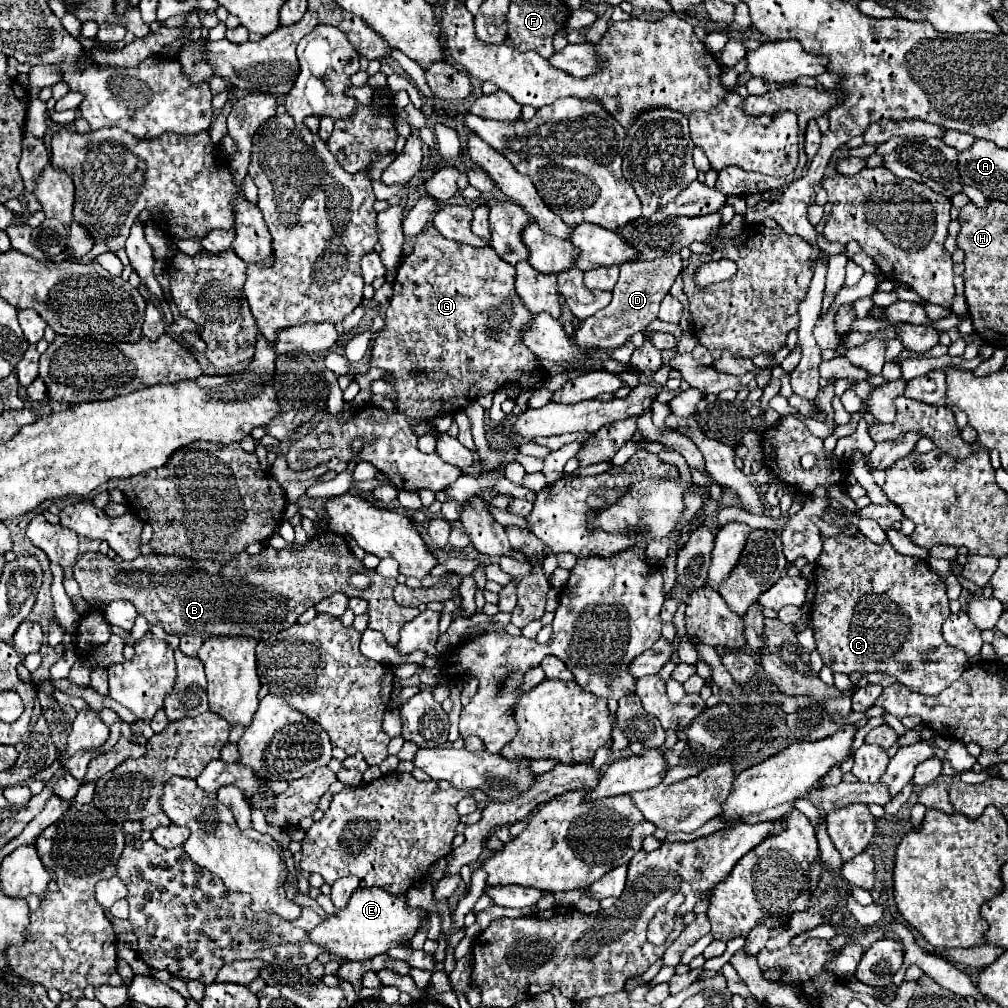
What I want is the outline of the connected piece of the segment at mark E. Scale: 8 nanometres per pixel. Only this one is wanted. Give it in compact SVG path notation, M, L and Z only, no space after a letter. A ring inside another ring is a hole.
M358 888L350 902L336 914L326 916L314 930L308 932L310 940L344 960L370 960L376 954L384 954L392 946L408 942L422 926L424 914L420 910L406 908L406 898L392 896L380 888ZM366 956L366 958L364 958Z

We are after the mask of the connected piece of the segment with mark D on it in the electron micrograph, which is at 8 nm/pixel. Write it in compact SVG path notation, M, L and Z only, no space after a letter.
M678 254L648 260L648 262L628 262L620 266L620 278L612 290L612 302L592 314L590 318L582 320L580 326L572 334L572 346L582 350L596 350L596 348L620 348L624 346L634 332L644 332L646 326L658 318L660 300L668 294L674 278L682 270L682 260Z

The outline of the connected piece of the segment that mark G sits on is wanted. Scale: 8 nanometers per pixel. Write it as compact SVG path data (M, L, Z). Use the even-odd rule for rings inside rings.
M428 226L426 232L422 232L422 234L416 236L416 240L414 240L414 252L410 256L402 258L402 264L400 264L400 268L396 272L396 278L394 278L394 296L392 296L390 306L386 310L386 326L378 332L378 336L374 340L372 362L370 362L370 366L378 366L378 368L382 368L382 370L386 370L386 372L392 374L390 382L394 384L394 388L398 392L396 408L400 408L400 412L412 414L414 418L418 418L420 414L432 414L432 416L438 416L438 414L456 414L470 400L474 400L474 398L478 398L480 394L486 394L486 392L496 392L506 382L518 382L522 388L532 388L532 386L536 386L536 382L542 380L542 366L540 366L540 362L536 362L534 354L520 342L520 330L524 326L528 326L530 312L522 306L520 298L516 298L514 278L516 278L516 270L508 262L504 262L494 252L492 246L474 248L474 246L468 246L468 244L462 244L462 242L448 240L434 226ZM436 358L442 358L442 362L436 364ZM412 370L422 370L422 374L420 376L412 376Z

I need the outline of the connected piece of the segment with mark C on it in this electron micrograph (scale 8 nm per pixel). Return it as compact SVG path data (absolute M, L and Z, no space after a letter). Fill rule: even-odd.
M840 532L832 538L824 538L824 548L816 564L816 598L812 602L810 622L816 650L834 674L882 672L922 696L936 696L966 670L968 658L954 646L948 646L940 634L944 620L950 616L948 596L942 578L930 570L926 560L898 554L890 542L874 544L862 532L856 536Z

